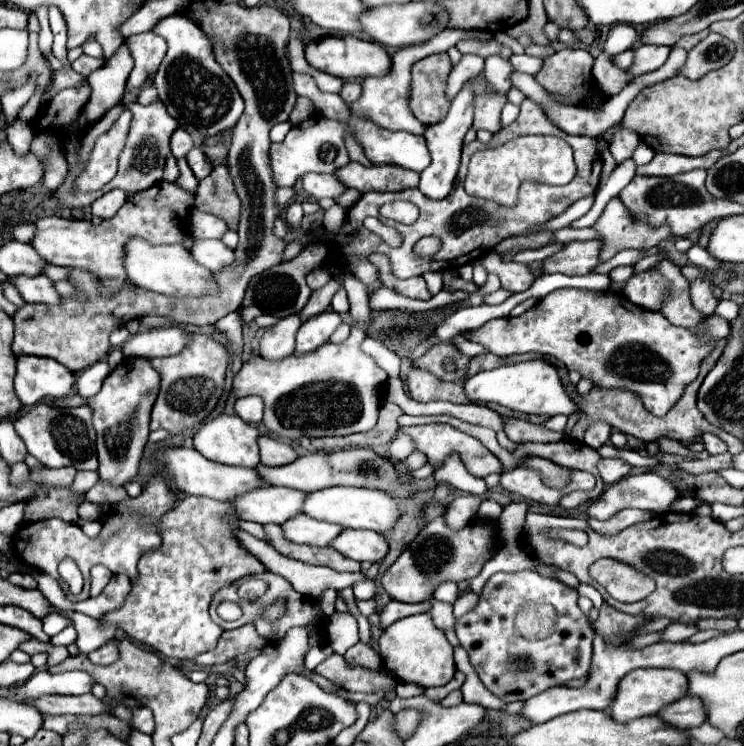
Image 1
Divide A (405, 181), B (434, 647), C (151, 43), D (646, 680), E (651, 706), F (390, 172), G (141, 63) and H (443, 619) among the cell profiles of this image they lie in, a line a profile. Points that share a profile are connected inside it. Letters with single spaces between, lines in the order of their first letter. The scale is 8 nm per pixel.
A F
B
C G
D E
H

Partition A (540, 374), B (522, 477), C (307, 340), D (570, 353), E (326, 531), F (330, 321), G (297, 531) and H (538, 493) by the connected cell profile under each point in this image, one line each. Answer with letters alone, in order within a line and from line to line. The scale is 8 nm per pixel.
A
B H
C F
D
E G

